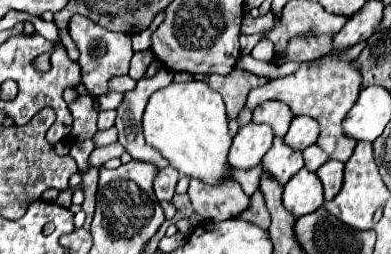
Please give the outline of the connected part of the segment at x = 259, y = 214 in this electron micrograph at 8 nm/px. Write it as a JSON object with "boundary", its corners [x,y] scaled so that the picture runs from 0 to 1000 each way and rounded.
{"boundary":[[[662,748],[642,772],[642,819],[627,827],[627,835],[616,843],[616,858],[621,858],[621,866],[637,866],[642,882],[668,890],[673,906],[688,898],[688,866],[693,866],[693,850],[688,850],[688,827],[683,827],[683,811],[678,811],[673,772],[668,772]]]}

